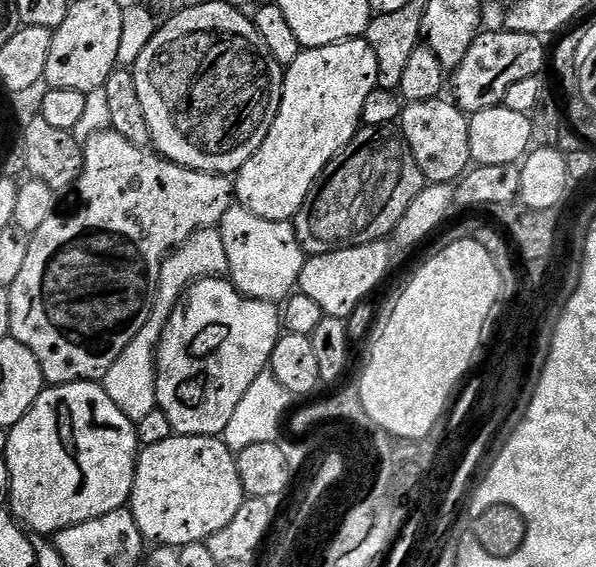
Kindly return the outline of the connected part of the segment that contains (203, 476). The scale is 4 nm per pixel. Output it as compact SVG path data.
M198 436L185 440L185 448L181 462L172 468L166 481L159 484L140 486L133 489L128 501L128 511L132 515L133 523L136 524L140 538L152 541L152 544L174 544L178 536L184 538L187 543L199 543L207 541L216 533L219 533L228 522L228 500L226 491L230 486L238 482L239 474L236 464L235 453L229 450L223 437Z

